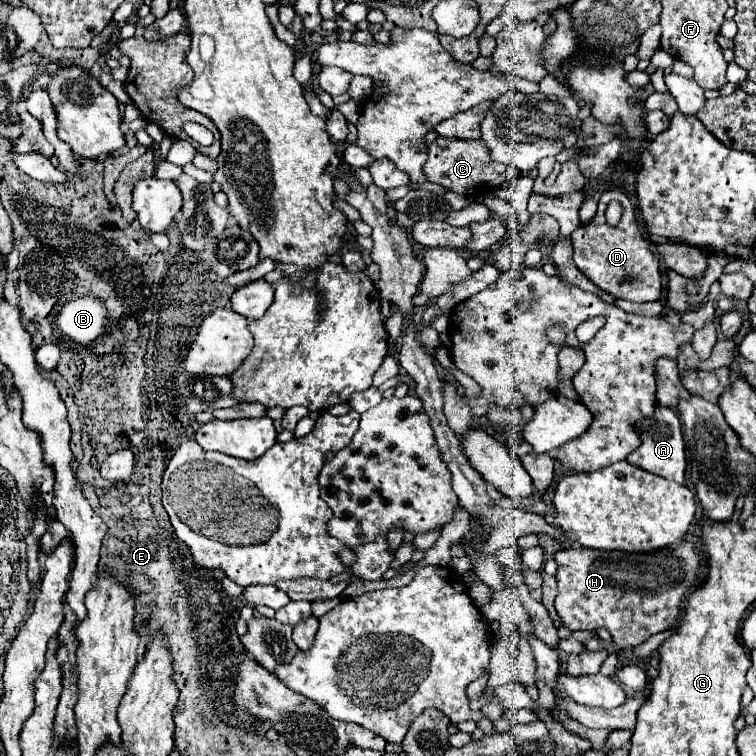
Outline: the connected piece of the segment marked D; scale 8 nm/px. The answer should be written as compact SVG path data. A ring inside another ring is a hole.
M618 189L604 191L598 201L596 217L588 225L580 225L572 235L572 247L574 247L574 263L576 267L602 291L618 297L628 299L634 303L646 303L646 301L658 301L662 293L660 283L660 261L652 253L648 241L642 237L636 211L630 201L630 197ZM610 201L618 201L622 205L622 219L618 225L608 225L604 213Z

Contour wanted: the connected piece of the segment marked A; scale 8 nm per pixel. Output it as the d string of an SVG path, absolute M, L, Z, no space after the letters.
M658 405L652 417L646 417L644 421L636 421L636 431L640 433L640 447L626 457L630 465L636 465L648 473L660 475L664 479L672 479L676 483L684 483L684 473L686 473L686 453L684 453L684 439L682 439L682 429L676 411L670 407Z

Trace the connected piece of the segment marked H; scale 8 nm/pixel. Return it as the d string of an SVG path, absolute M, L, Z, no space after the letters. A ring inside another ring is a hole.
M682 541L672 549L662 549L656 553L622 553L622 551L596 551L584 547L568 547L568 549L560 549L554 555L554 561L558 565L558 571L554 575L558 583L558 595L554 605L562 623L572 631L574 629L596 631L604 627L612 633L614 645L622 651L644 643L648 637L656 633L676 627L678 617L682 613L680 605L698 579L698 567L702 557L694 549L694 543Z

